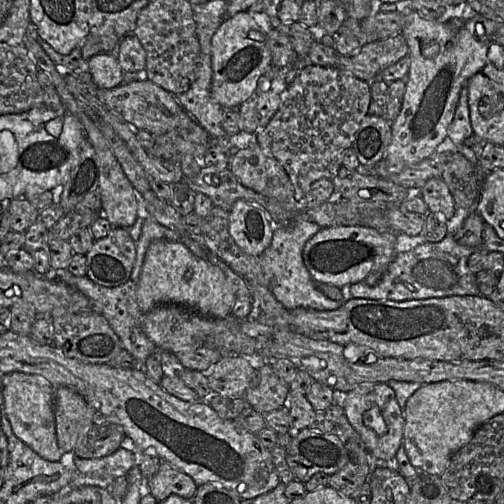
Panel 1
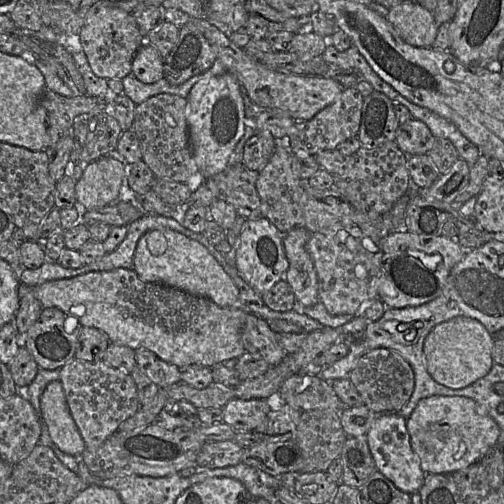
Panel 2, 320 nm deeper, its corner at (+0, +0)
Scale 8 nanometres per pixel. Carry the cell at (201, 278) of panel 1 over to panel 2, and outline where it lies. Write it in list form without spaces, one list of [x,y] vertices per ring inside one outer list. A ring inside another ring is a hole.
[[[171,229],[150,230],[139,239],[132,269],[144,282],[162,284],[204,297],[219,307],[238,305],[238,288],[217,260],[202,244]]]

